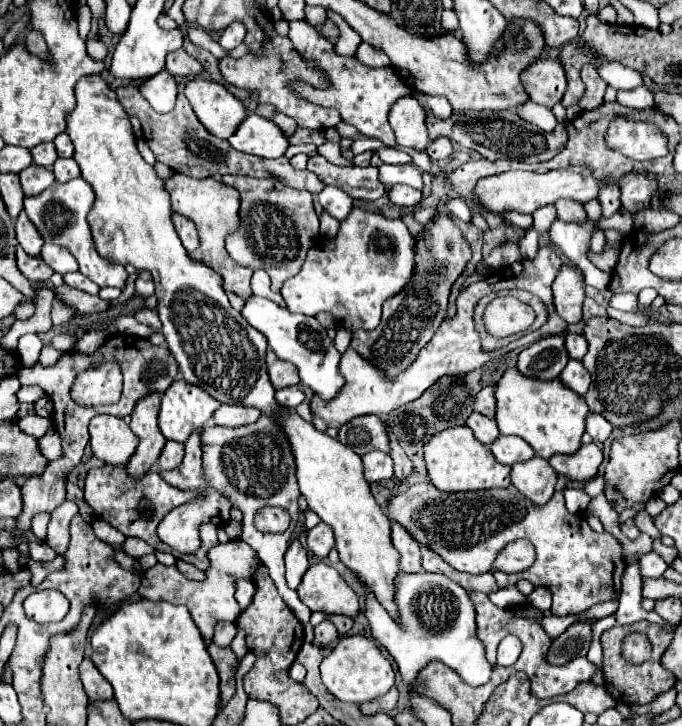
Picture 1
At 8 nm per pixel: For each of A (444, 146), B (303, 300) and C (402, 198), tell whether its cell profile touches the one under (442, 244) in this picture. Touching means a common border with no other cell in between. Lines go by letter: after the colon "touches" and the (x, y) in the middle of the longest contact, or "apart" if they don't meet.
A: apart
B: touches (394, 293)
C: apart

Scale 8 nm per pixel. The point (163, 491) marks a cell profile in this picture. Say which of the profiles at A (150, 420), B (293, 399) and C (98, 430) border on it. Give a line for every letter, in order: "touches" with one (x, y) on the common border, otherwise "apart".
A: touches (135, 478)
B: apart
C: touches (114, 465)

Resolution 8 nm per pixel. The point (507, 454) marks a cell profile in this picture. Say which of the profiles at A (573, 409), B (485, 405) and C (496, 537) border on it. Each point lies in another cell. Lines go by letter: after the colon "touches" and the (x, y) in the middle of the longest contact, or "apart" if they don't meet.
A: touches (523, 439)
B: apart
C: apart

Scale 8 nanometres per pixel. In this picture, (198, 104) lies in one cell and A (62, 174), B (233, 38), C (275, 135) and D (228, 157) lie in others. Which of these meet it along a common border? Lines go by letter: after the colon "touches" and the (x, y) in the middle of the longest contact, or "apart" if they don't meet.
A: apart
B: apart
C: touches (238, 125)
D: touches (199, 119)

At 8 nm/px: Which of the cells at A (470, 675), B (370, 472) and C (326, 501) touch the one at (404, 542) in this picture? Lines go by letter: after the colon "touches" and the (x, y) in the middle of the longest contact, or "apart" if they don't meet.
A: touches (412, 572)
B: apart
C: touches (395, 547)

